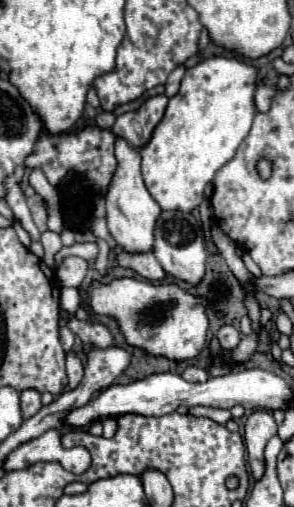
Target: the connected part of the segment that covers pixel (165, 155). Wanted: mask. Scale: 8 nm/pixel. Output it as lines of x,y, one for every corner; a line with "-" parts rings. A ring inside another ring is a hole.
208,58
200,60
194,68
186,70
178,94
170,98
164,118
158,122
158,128
154,128
154,136
148,140
146,148
138,150
142,156
144,184
162,210
192,212
200,206
200,202
204,200
204,188
212,182
214,174
234,158
240,142
250,132
256,114
254,90
256,68
236,58

